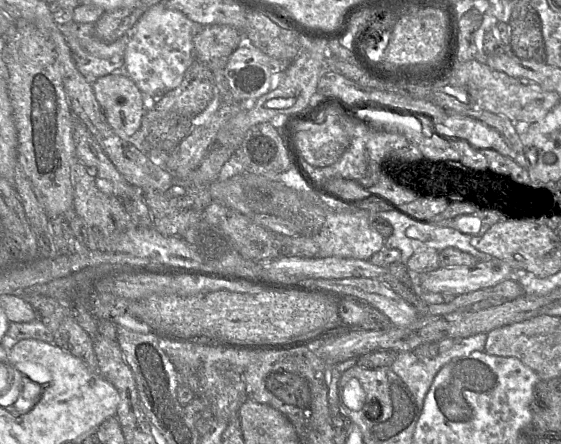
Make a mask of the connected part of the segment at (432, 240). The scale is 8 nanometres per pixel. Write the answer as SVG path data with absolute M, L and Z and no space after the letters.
M393 208L393 210L389 211L370 213L373 216L378 216L387 220L392 225L393 232L386 239L385 247L400 250L400 262L402 262L405 265L409 258L417 251L422 251L425 249L434 249L440 252L448 247L454 247L461 251L467 252L476 257L478 261L485 261L493 258L492 256L476 249L476 241L479 240L480 237L472 237L454 228L438 226L435 222L419 221L399 211L399 209Z

